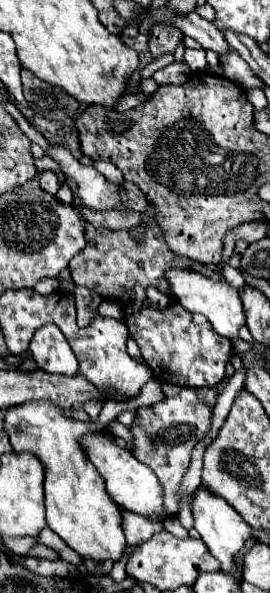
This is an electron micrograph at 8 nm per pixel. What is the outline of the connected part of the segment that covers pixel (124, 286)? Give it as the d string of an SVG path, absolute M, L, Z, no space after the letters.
M82 218L82 222L86 226L86 248L82 252L78 252L70 262L72 280L78 286L86 286L86 288L98 292L102 298L118 300L126 290L132 290L134 284L142 284L144 288L156 286L160 292L168 294L170 286L168 286L168 282L164 278L164 272L168 268L192 268L192 270L198 270L198 272L202 272L206 276L212 276L216 280L220 280L220 276L222 276L220 272L206 270L202 264L194 264L192 260L174 254L166 246L164 238L156 238L154 236L150 226L146 226L144 242L136 244L126 230L112 232L112 230L106 230L106 228L94 228L84 218Z

